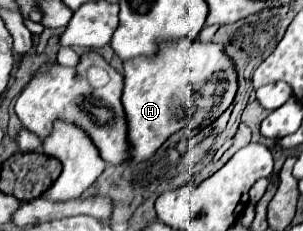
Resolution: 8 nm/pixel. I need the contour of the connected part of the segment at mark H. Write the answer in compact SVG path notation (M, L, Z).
M179 39L175 43L161 43L153 57L129 59L123 63L123 107L129 125L131 161L141 163L149 159L173 133L193 125L201 115L209 115L213 123L235 99L237 69L223 53L221 43L203 43L199 39Z

